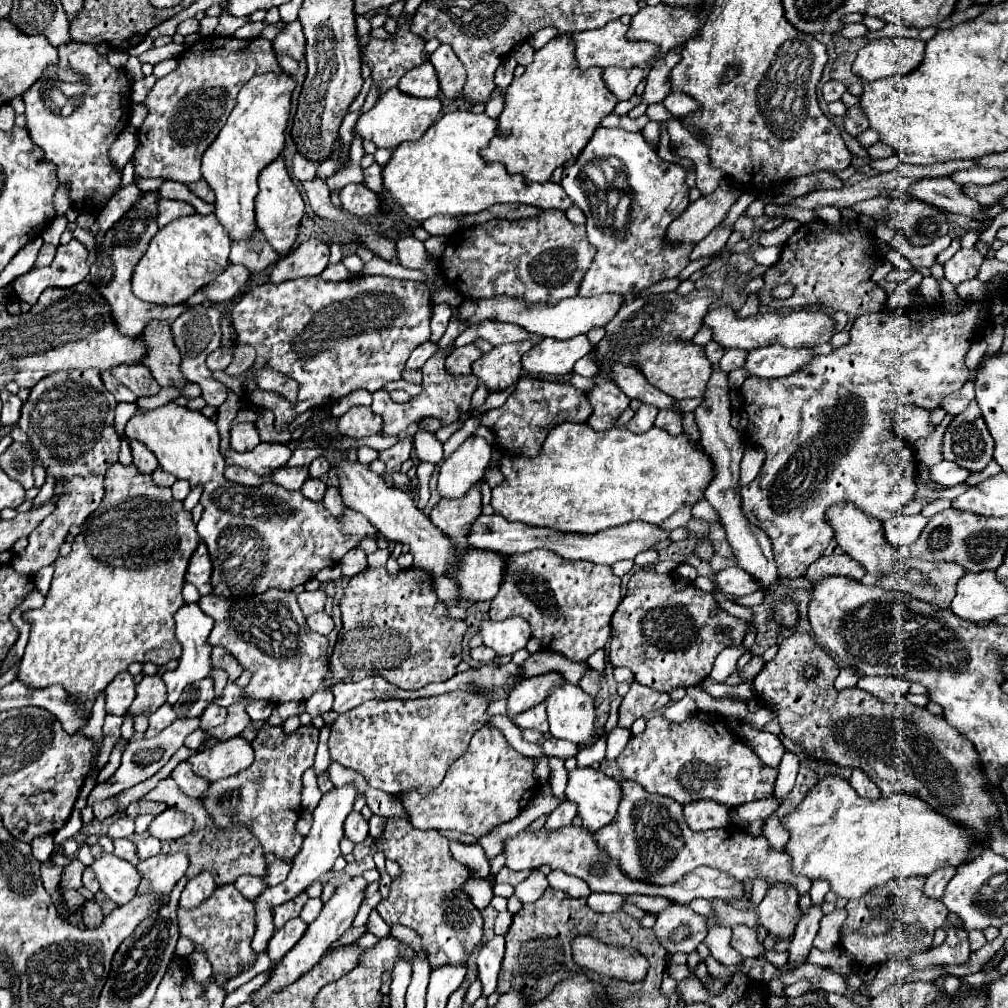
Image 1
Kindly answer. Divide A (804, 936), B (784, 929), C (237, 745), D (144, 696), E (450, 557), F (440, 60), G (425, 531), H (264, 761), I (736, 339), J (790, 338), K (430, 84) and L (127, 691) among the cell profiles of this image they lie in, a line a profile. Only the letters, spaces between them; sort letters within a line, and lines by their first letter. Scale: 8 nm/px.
A
B
C
D
E G
F
H
I J
K
L

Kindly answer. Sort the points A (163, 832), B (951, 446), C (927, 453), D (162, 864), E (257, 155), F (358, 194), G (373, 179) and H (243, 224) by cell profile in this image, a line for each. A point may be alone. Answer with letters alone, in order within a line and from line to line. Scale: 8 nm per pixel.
A
B
C
D
E H
F
G

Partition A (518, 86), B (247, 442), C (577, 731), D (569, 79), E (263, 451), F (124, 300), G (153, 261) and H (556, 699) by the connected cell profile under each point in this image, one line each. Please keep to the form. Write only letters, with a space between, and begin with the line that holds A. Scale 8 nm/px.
A D
B
C H
E
F
G

